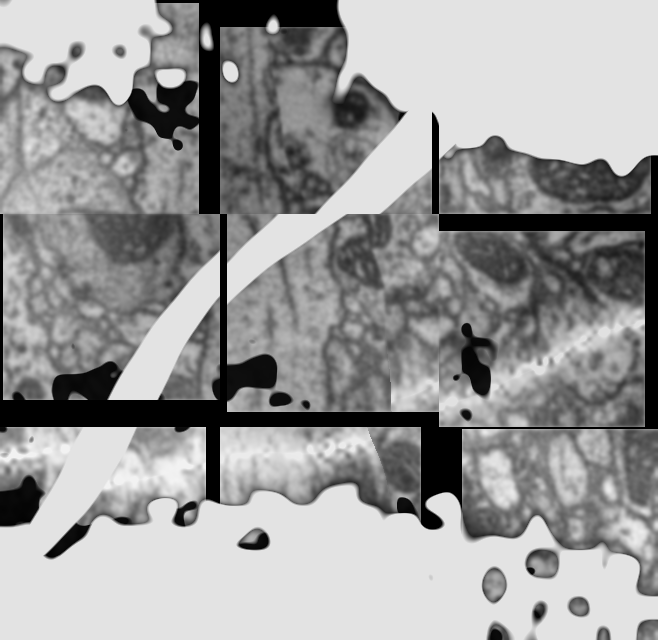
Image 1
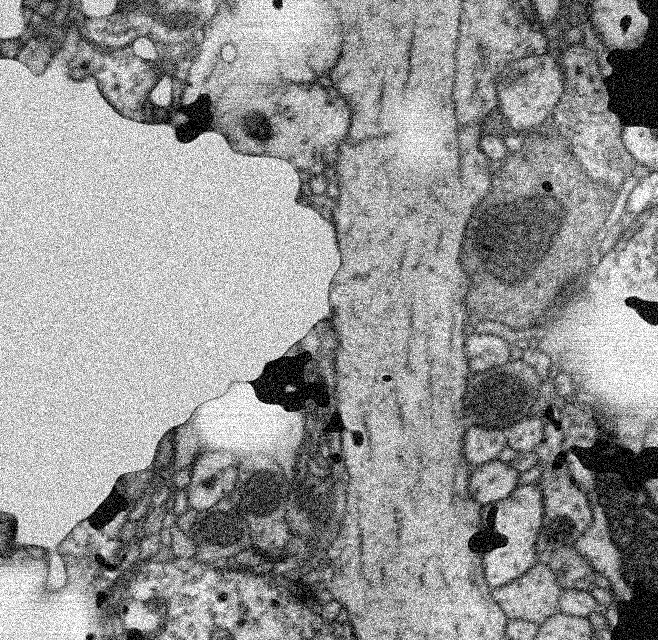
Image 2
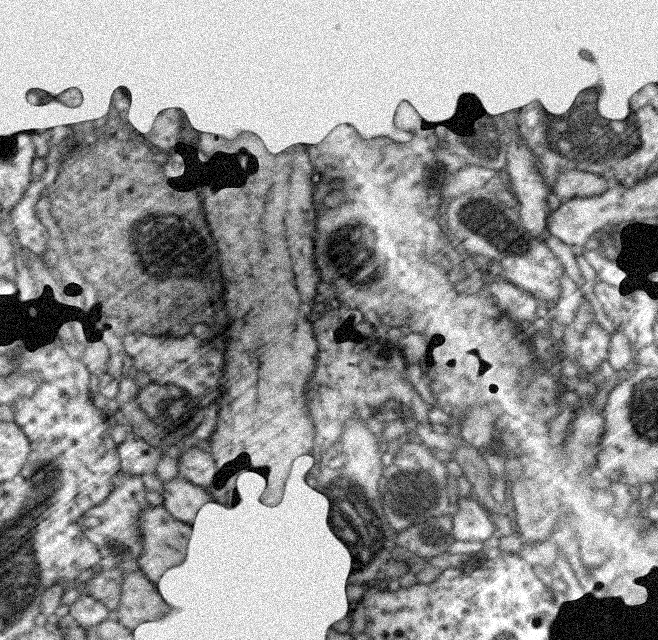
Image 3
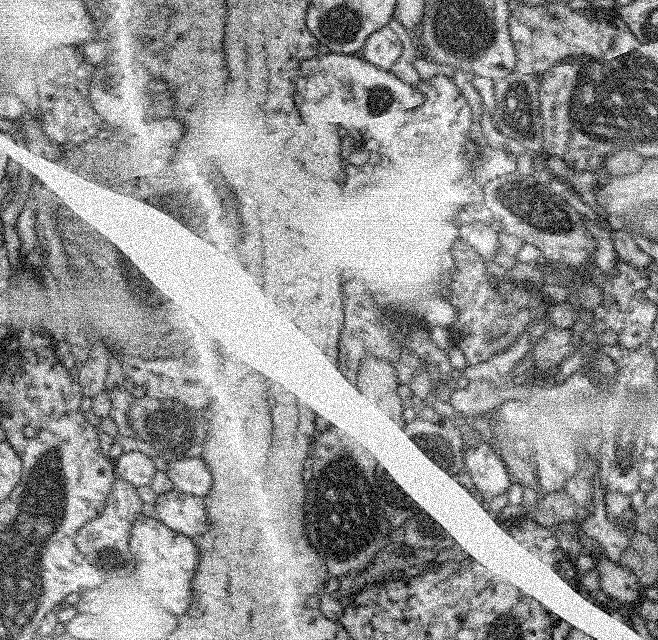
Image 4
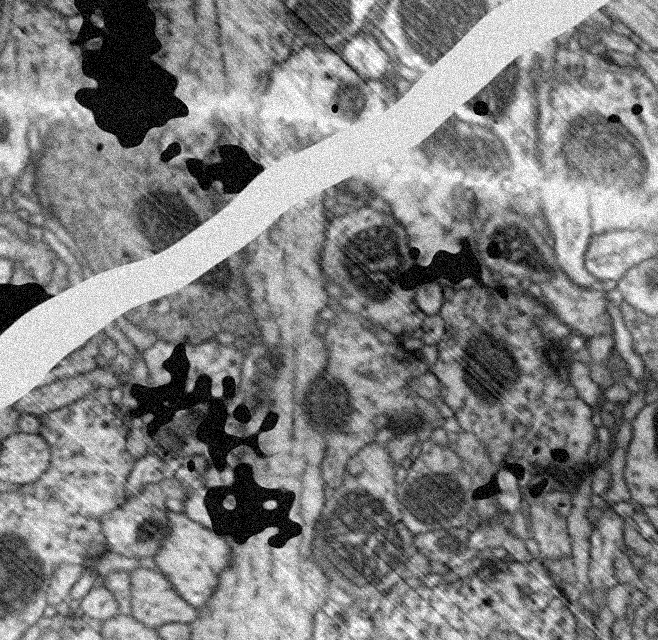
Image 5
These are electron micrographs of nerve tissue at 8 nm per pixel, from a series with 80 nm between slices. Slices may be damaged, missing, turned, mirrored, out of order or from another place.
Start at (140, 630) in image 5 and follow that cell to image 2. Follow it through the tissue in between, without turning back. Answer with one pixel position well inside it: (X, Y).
(561, 635)

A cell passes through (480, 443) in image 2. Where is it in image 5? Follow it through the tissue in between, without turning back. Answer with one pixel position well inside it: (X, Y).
(223, 479)

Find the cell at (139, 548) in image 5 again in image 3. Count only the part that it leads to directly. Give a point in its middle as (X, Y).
(114, 527)

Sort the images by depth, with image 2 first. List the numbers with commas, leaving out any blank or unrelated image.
2, 1, 4, 3, 5

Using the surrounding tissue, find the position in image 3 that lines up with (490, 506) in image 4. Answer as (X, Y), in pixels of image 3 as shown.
(471, 547)

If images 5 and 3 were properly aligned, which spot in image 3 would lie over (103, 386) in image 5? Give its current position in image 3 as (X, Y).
(79, 372)

